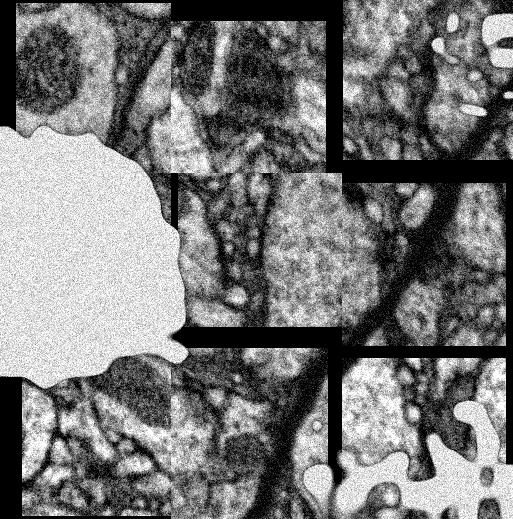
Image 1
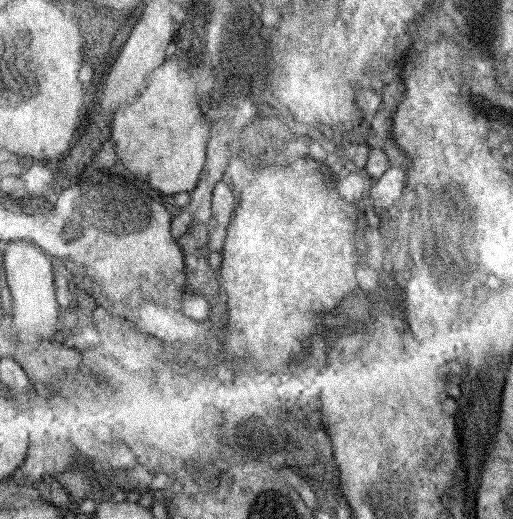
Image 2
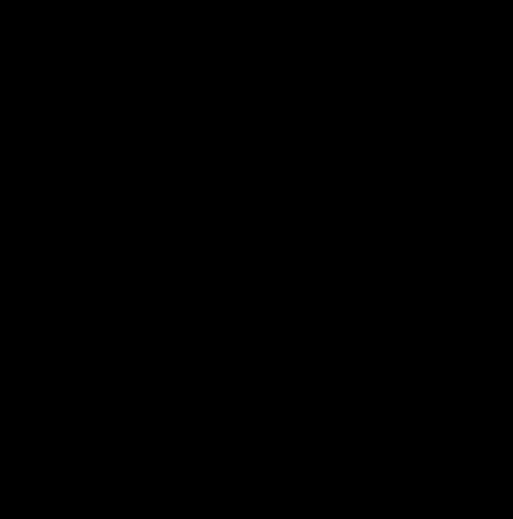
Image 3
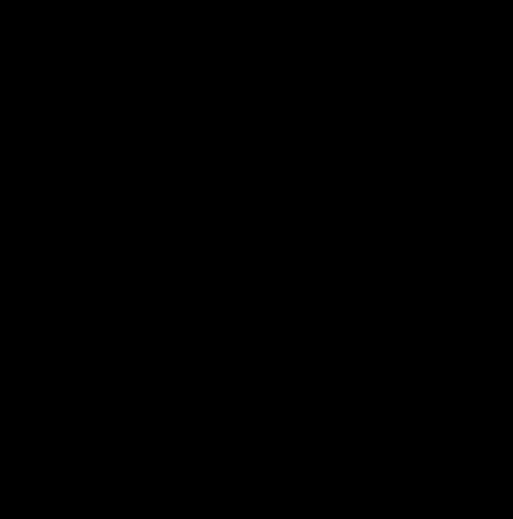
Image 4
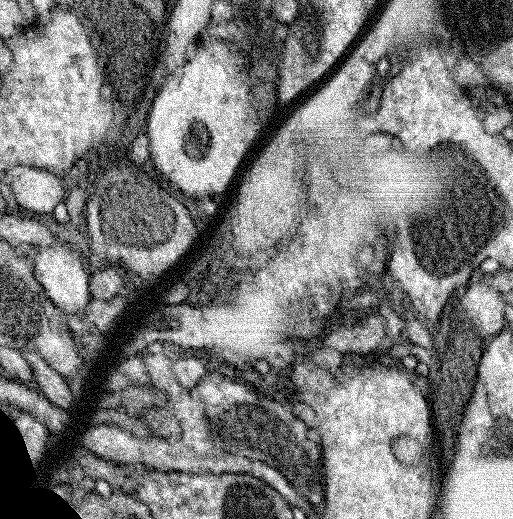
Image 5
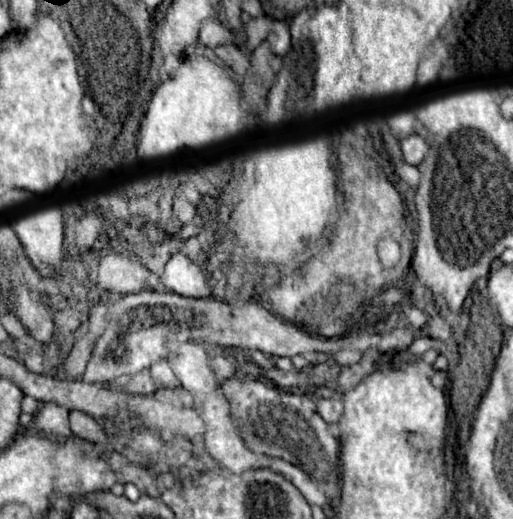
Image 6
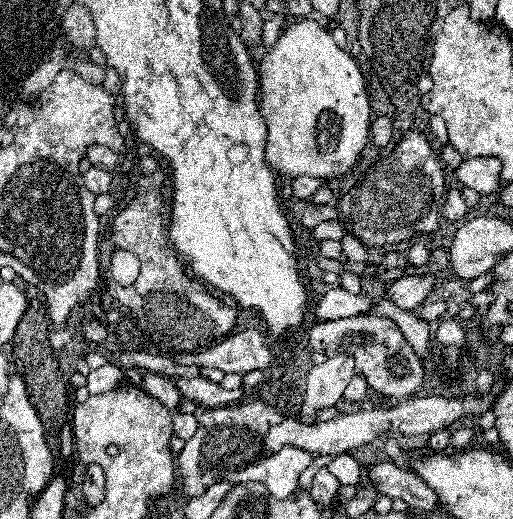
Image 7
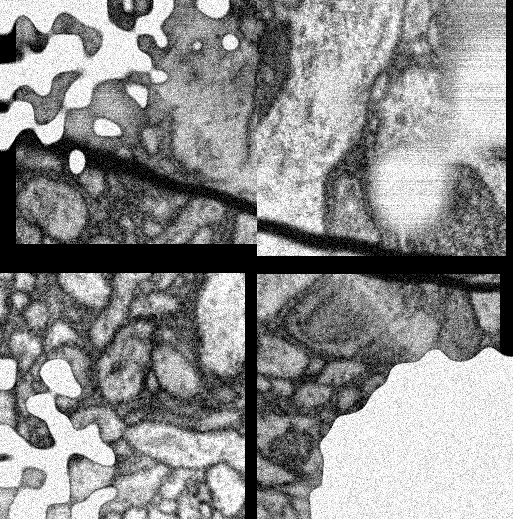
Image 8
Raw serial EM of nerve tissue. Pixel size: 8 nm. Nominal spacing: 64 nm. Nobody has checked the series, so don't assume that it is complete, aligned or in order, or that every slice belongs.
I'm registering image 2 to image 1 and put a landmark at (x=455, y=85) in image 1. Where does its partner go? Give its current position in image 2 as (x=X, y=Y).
(x=427, y=93)

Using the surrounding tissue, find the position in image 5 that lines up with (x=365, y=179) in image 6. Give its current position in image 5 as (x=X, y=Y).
(x=335, y=189)

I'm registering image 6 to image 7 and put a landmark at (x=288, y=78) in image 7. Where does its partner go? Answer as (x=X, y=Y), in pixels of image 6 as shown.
(x=226, y=116)

